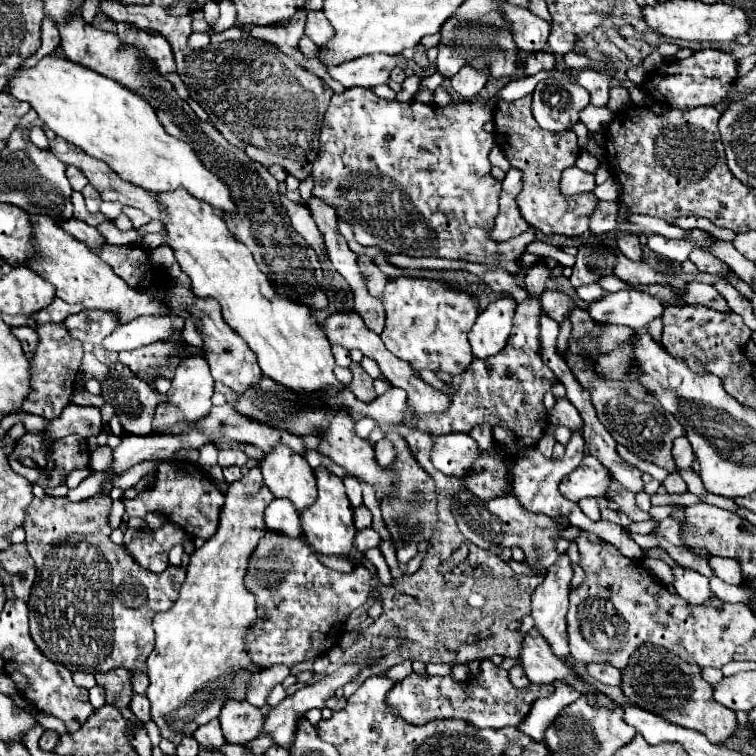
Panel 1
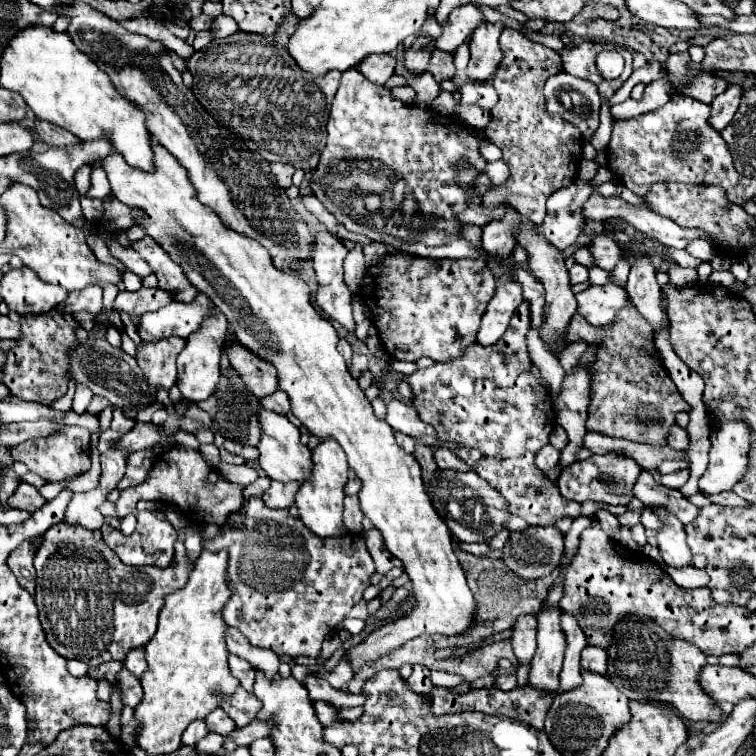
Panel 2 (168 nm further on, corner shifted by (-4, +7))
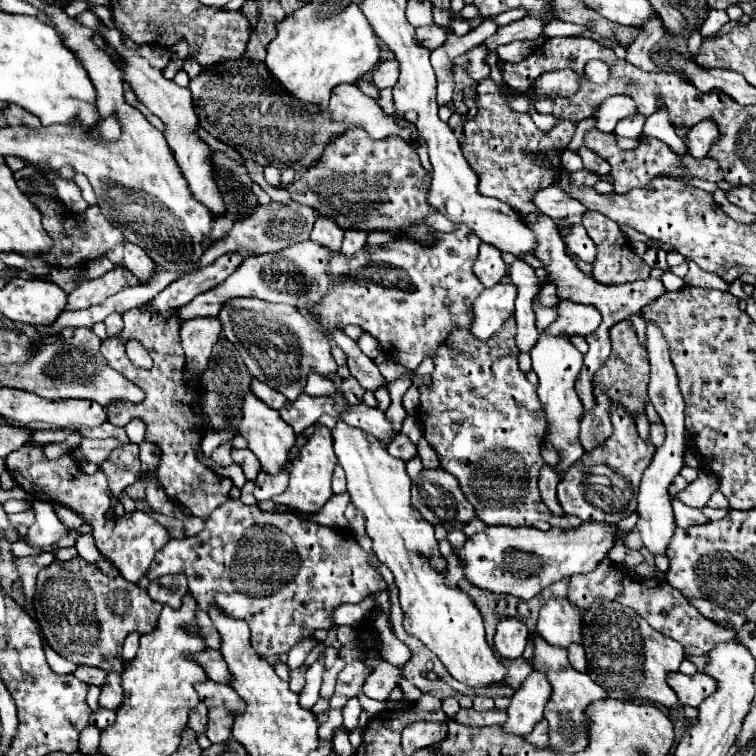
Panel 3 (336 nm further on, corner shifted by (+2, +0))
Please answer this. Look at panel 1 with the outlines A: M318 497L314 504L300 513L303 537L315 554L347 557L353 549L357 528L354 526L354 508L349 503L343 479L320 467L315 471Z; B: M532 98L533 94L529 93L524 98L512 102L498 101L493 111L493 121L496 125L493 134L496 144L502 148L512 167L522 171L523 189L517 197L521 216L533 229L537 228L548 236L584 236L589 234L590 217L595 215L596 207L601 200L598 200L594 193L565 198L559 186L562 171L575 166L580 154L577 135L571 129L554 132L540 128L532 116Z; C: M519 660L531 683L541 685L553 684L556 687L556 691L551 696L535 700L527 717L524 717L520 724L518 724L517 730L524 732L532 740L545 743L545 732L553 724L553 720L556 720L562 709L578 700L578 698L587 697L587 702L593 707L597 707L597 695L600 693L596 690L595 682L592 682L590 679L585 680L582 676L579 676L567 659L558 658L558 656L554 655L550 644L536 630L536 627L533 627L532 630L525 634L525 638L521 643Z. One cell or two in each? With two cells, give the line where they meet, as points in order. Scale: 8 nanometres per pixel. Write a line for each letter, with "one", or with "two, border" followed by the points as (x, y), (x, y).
A: one
B: one
C: two, border (552, 683), (557, 680), (563, 680), (570, 684), (581, 696)

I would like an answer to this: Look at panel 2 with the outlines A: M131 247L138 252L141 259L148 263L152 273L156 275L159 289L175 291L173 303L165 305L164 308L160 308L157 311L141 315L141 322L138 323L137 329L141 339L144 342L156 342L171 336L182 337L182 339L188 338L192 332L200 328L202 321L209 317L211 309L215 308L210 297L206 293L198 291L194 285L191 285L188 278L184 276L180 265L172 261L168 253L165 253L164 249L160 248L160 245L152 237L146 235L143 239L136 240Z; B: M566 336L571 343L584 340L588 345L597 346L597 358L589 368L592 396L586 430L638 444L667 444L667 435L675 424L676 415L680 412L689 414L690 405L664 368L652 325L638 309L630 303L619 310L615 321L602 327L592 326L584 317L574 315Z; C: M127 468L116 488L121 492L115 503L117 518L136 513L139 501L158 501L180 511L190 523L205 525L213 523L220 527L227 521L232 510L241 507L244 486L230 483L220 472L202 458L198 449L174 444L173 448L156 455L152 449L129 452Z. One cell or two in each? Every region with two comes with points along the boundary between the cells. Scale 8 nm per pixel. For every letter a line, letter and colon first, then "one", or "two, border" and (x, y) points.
A: two, border (198, 291), (190, 302), (174, 300)
B: one
C: two, border (156, 455), (144, 480), (138, 484), (128, 486), (121, 492)

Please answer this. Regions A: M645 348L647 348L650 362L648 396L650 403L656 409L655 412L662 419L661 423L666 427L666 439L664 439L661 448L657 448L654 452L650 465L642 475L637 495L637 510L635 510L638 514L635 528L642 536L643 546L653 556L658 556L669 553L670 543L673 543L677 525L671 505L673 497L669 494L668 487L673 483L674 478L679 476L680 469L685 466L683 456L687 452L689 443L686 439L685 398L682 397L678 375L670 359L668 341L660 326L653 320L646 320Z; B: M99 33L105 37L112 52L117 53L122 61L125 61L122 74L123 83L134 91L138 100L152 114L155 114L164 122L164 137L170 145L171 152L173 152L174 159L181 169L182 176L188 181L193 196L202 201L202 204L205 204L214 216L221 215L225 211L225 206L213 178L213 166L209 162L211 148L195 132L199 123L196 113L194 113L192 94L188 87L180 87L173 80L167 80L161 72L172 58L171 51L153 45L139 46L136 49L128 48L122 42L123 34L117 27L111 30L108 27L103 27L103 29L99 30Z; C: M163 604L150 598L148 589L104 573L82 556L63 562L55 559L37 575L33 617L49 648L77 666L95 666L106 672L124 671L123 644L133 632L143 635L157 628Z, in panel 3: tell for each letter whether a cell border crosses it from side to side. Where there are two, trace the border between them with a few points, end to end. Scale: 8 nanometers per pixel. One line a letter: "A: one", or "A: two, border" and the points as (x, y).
A: one
B: one
C: one

